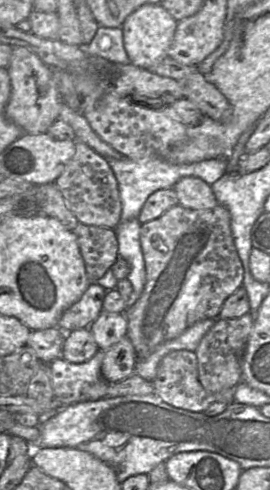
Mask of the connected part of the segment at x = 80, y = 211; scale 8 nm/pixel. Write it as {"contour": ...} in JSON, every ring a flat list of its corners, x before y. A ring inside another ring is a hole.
{"contour":[[75,141,75,143,75,154,55,180,55,185,80,223,115,229,121,222,122,205,114,172,106,158,84,142]]}

